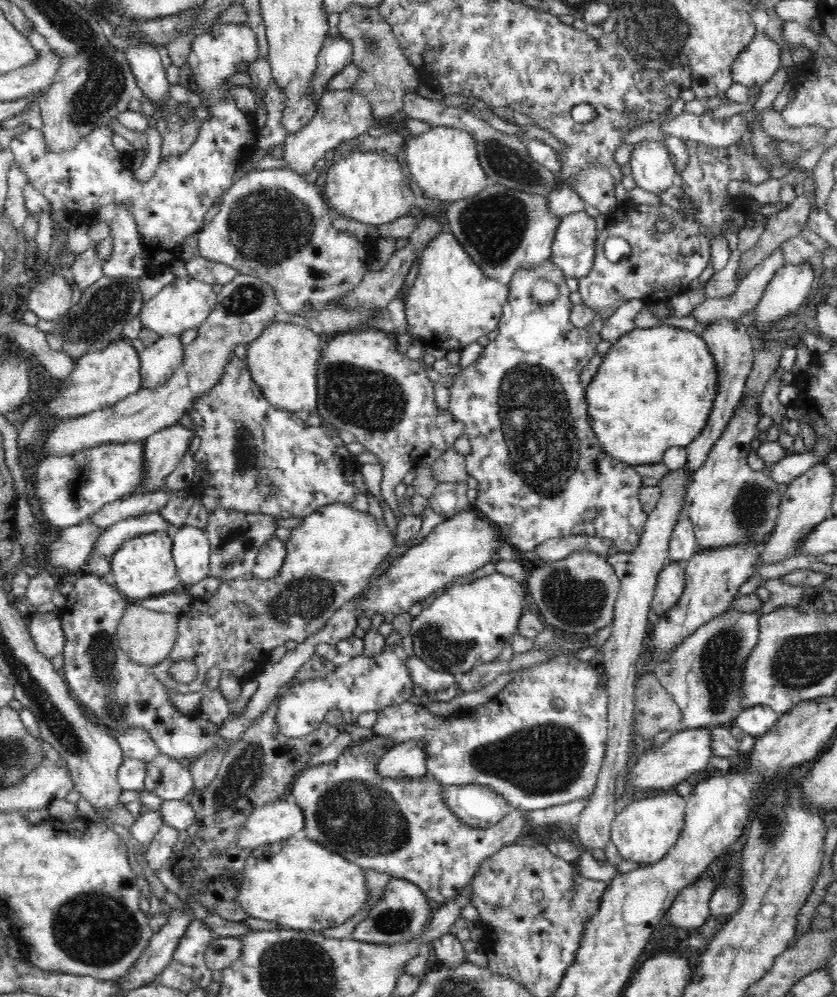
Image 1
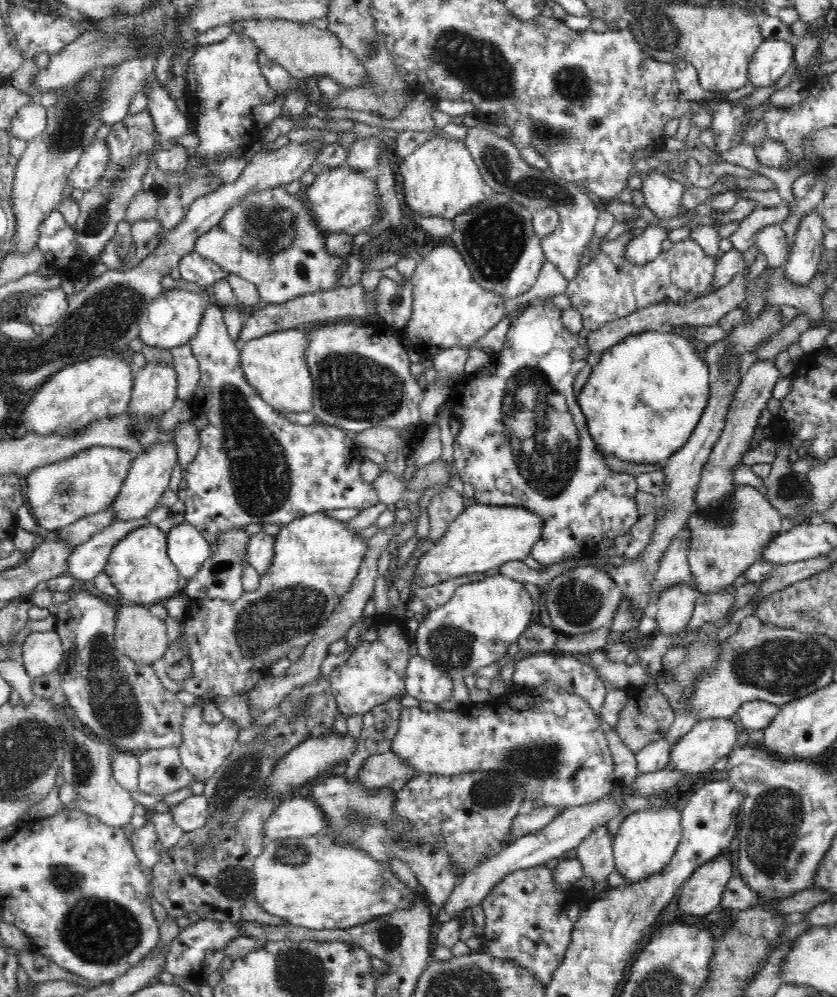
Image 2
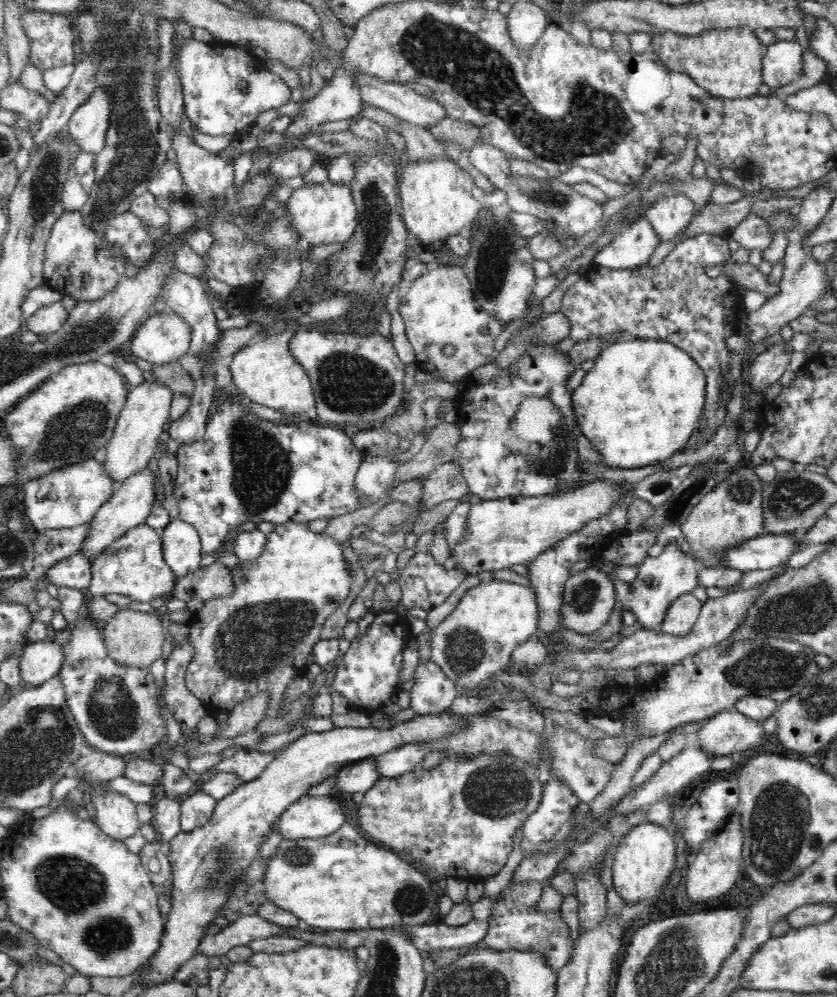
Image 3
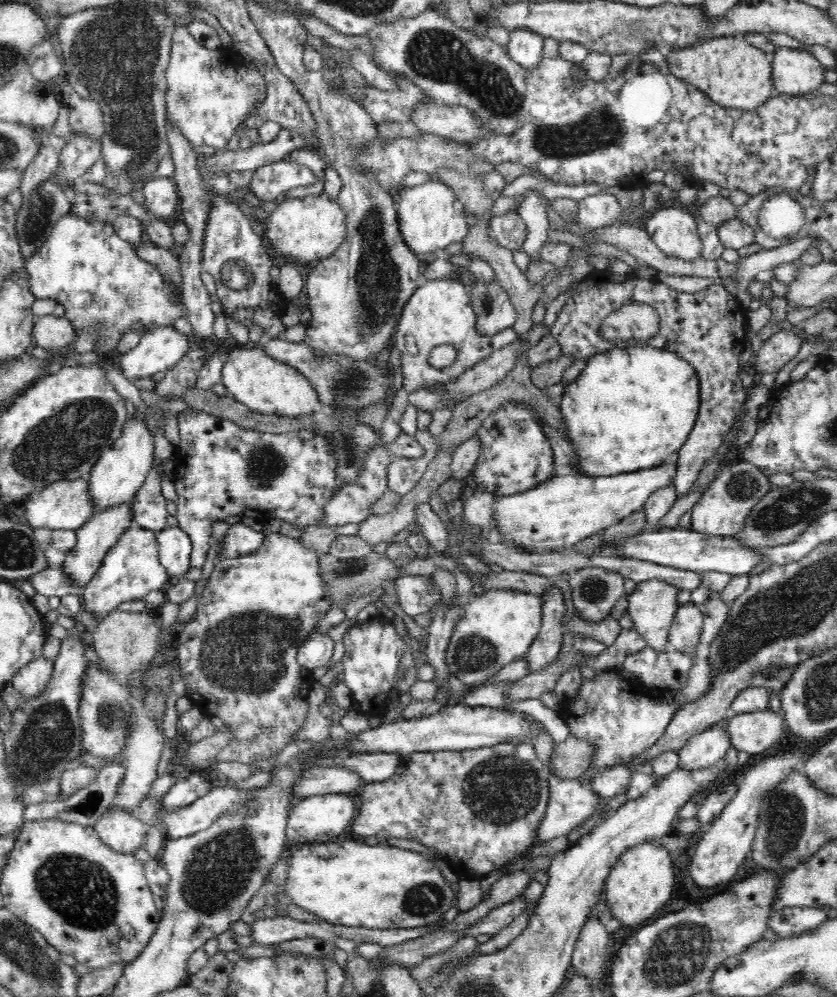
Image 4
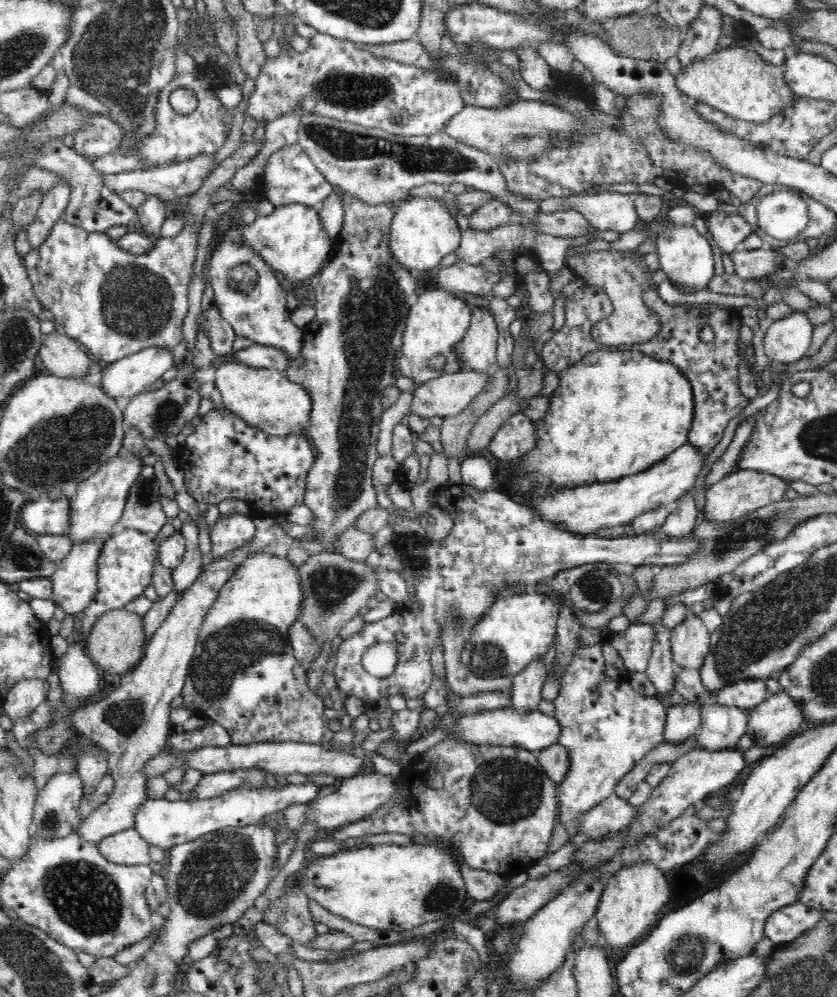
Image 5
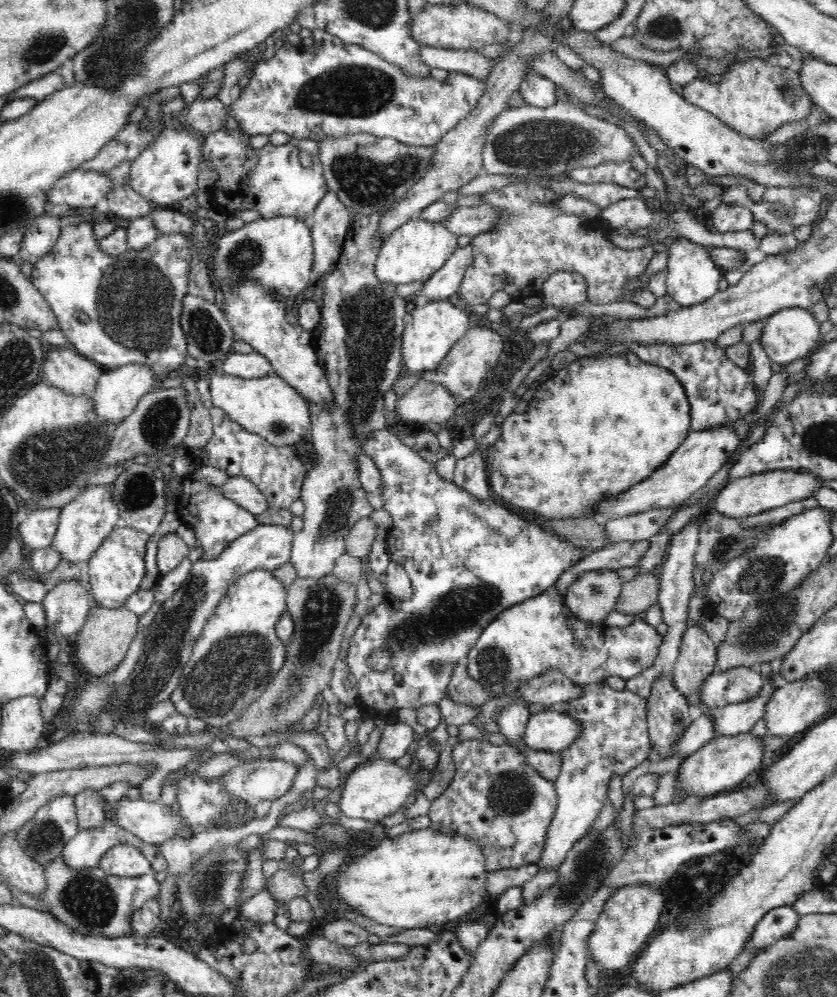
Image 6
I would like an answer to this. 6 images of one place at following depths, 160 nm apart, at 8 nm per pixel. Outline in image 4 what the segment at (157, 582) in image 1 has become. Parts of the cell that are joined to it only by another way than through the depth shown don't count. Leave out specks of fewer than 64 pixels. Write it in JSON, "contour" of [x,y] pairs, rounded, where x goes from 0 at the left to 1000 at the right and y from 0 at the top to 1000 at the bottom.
{"contour":[[[170,530],[152,531],[139,547],[125,556],[117,574],[98,593],[99,613],[108,615],[112,621],[122,622],[143,606],[172,601],[178,594],[185,592],[197,593],[201,579],[202,576],[190,561],[188,538],[184,534]]]}

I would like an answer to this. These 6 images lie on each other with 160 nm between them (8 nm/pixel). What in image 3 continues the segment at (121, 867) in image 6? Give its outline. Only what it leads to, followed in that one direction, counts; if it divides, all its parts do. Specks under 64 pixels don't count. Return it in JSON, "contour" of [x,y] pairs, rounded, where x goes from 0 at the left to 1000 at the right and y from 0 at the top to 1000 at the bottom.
{"contour":[[[110,793],[106,801],[111,804],[114,825],[119,834],[139,843],[148,844],[162,837],[170,825],[165,823],[162,805],[146,797],[125,793]]]}

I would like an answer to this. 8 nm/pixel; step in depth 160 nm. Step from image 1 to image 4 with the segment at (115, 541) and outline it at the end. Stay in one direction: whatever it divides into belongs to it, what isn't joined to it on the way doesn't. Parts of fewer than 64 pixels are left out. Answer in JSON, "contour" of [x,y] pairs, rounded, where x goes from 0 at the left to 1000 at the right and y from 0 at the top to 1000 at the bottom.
{"contour":[[[57,568],[50,574],[26,581],[26,586],[30,584],[35,584],[44,596],[57,600],[74,600],[81,596],[97,597],[98,595],[97,591],[86,585],[86,581],[72,569]]]}

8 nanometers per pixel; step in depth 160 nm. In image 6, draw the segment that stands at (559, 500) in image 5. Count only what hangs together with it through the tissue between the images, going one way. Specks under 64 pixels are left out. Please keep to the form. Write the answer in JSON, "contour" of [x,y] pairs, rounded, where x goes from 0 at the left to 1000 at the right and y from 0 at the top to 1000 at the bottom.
{"contour":[[[876,425],[851,427],[843,431],[824,431],[817,443],[793,467],[784,471],[784,474],[779,474],[774,481],[750,491],[748,495],[741,495],[734,502],[719,504],[711,510],[711,517],[707,520],[719,525],[726,521],[769,515],[781,510],[812,508],[822,503],[829,493],[843,487],[853,475],[883,451],[885,445],[886,439],[882,438]]]}

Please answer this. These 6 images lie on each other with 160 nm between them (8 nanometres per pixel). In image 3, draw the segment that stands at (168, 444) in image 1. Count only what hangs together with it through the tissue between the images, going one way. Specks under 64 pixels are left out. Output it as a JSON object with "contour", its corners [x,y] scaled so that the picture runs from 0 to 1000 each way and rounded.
{"contour":[[[178,470],[153,479],[153,483],[148,483],[148,487],[143,487],[143,491],[135,495],[115,514],[112,521],[105,526],[106,534],[94,553],[98,555],[98,559],[105,559],[105,563],[110,565],[129,548],[139,544],[141,540],[149,538],[153,532],[173,525],[186,502],[184,477]]]}

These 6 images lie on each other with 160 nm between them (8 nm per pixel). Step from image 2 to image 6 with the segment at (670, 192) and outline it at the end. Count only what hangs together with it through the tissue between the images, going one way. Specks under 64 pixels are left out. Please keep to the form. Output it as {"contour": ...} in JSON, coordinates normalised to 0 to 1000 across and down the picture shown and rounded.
{"contour":[[[815,240],[802,247],[797,270],[797,296],[803,298],[809,309],[839,305],[859,292],[858,283],[863,279],[863,271],[852,265],[839,246],[822,240]]]}

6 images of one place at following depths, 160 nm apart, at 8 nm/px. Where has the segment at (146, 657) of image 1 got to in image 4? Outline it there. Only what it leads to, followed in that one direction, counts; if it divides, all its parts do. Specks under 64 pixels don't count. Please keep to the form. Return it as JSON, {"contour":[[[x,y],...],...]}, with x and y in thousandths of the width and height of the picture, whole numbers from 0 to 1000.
{"contour":[[[136,612],[129,615],[112,630],[112,652],[125,670],[137,677],[147,679],[162,672],[174,672],[190,652],[190,640],[194,629],[190,622],[174,614],[147,614]]]}

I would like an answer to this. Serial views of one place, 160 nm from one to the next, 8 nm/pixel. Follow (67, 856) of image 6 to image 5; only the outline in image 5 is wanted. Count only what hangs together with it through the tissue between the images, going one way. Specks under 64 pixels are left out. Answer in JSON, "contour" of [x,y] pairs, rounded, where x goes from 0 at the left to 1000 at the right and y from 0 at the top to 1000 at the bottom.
{"contour":[[[302,519],[306,533],[302,542],[292,548],[272,554],[270,558],[256,560],[250,566],[241,568],[232,586],[220,592],[211,600],[211,606],[203,612],[191,630],[182,637],[172,650],[172,658],[167,664],[153,674],[143,677],[143,687],[129,695],[129,698],[114,705],[88,710],[84,716],[68,720],[68,710],[55,698],[30,723],[19,723],[13,734],[22,744],[33,742],[41,736],[50,734],[59,728],[76,721],[79,727],[91,730],[91,736],[122,747],[130,756],[129,768],[135,778],[135,798],[129,799],[110,816],[97,822],[92,832],[98,845],[117,848],[124,841],[140,835],[160,829],[160,818],[165,808],[174,802],[174,779],[170,768],[179,759],[190,757],[200,747],[203,735],[203,704],[216,698],[221,687],[223,672],[233,655],[233,648],[240,626],[258,606],[263,592],[277,580],[281,572],[302,556],[318,555],[342,560],[346,550],[354,546],[349,540],[332,528],[325,519]]]}

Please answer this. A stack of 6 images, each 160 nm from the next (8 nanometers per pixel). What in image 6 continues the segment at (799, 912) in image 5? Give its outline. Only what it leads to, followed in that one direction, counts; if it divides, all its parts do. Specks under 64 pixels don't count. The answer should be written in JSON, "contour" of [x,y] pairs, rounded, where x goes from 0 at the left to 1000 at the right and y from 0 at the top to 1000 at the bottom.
{"contour":[[[944,908],[930,909],[918,913],[901,929],[895,945],[890,948],[894,953],[903,952],[903,957],[921,949],[925,945],[938,941],[951,932],[955,917]]]}

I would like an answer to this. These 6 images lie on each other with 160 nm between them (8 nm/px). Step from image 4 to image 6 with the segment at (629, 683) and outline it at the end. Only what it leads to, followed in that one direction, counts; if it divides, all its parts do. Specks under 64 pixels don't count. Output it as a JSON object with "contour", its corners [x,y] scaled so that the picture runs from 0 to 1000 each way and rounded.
{"contour":[[[724,686],[694,688],[694,697],[681,703],[679,716],[695,725],[698,738],[693,738],[693,742],[688,742],[670,756],[670,773],[663,782],[667,806],[652,837],[650,851],[639,866],[644,874],[664,872],[670,865],[674,865],[677,855],[713,824],[714,814],[719,812],[726,799],[726,786],[731,776],[743,779],[774,760],[777,744],[773,736],[772,706],[772,701],[753,694],[749,690],[744,693],[734,692]]]}

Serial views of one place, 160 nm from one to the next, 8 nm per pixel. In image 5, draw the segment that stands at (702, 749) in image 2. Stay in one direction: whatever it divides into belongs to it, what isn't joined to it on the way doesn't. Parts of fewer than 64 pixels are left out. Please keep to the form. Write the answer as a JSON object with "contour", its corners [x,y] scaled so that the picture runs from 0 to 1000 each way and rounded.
{"contour":[[[934,689],[895,711],[892,719],[892,735],[901,737],[903,746],[915,749],[951,736],[961,724],[959,709]]]}

